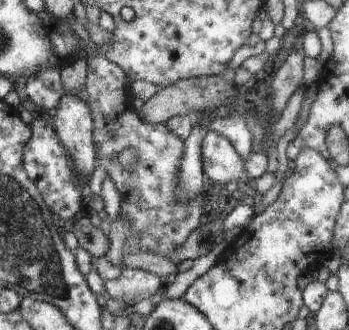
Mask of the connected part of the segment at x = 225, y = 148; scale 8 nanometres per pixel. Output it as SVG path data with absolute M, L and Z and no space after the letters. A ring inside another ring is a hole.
M208 131L201 142L202 172L217 186L228 183L248 183L254 186L243 165L243 159L230 140L216 131Z

